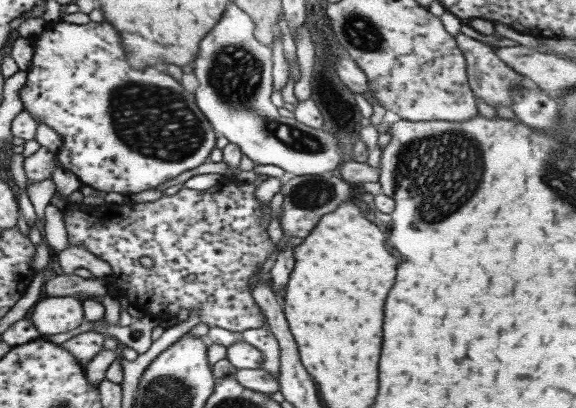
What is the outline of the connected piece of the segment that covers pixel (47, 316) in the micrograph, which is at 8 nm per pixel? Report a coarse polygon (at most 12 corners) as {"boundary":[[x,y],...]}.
{"boundary":[[44,297],[29,312],[43,335],[83,323],[83,302]]}

